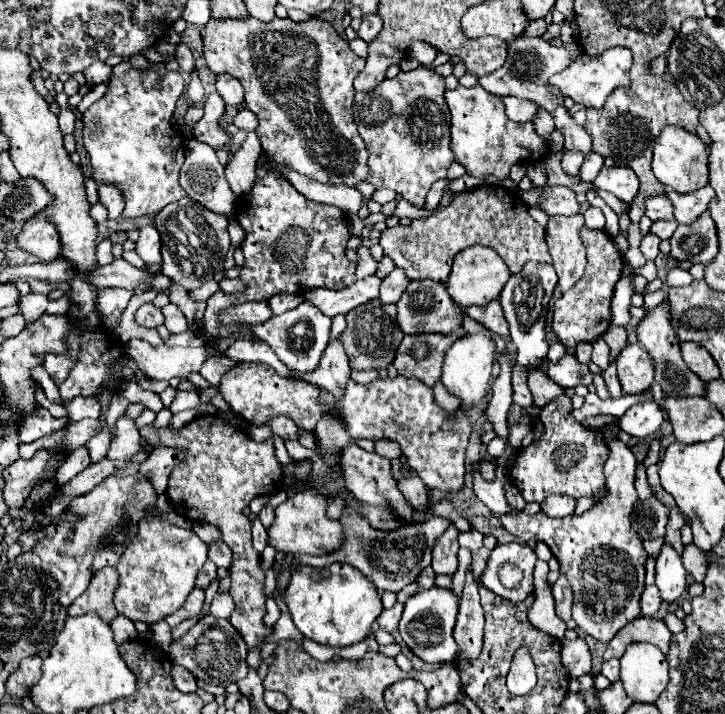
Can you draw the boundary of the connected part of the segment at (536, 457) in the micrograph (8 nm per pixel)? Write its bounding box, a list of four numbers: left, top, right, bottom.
[510,396,608,502]

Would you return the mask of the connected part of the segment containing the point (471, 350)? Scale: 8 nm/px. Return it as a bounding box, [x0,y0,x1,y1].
[440,332,496,404]

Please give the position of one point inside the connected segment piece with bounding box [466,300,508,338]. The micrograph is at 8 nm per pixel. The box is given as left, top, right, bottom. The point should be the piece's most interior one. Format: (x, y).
(491, 316)

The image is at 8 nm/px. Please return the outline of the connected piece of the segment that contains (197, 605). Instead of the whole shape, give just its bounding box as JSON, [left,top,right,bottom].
[166,588,204,628]

